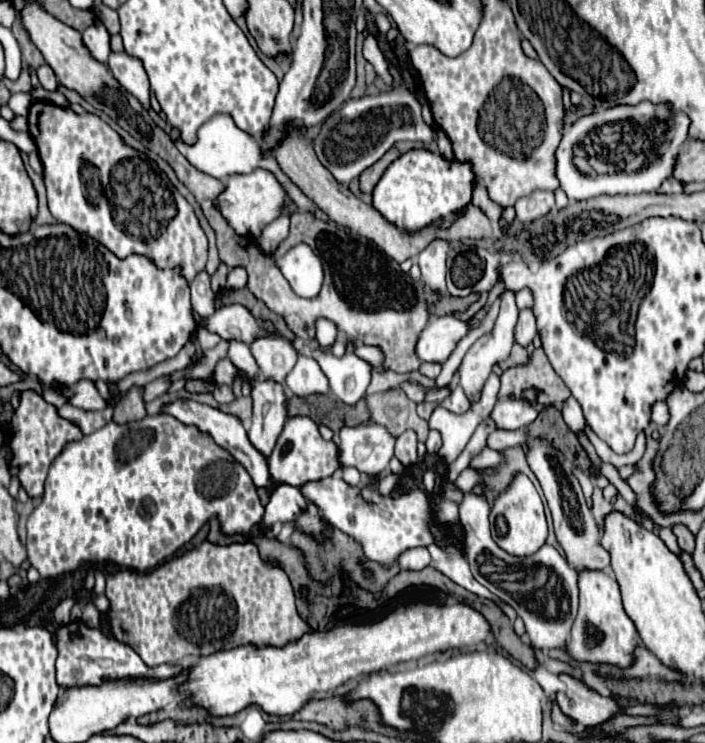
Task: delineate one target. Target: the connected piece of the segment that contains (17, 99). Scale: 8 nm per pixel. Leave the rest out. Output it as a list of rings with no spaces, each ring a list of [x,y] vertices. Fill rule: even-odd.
[[[14,93],[8,101],[8,107],[16,113],[16,115],[26,115],[28,113],[28,107],[34,99],[28,95],[28,93]]]

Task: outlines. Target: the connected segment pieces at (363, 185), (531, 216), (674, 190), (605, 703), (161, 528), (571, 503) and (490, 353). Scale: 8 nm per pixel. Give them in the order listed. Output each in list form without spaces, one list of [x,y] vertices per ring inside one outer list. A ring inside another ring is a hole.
[[[392,147],[378,163],[374,163],[372,167],[368,167],[368,169],[360,175],[360,189],[362,189],[364,193],[372,193],[372,189],[374,189],[376,183],[378,183],[378,179],[384,175],[386,167],[388,167],[394,159],[398,159],[398,157],[400,157],[400,151],[398,151],[396,147]]]
[[[532,193],[524,199],[518,199],[514,207],[520,221],[534,221],[554,207],[554,193]]]
[[[670,177],[662,183],[658,191],[665,194],[679,194],[684,191],[684,185],[673,177]]]
[[[560,675],[560,679],[566,683],[566,691],[558,693],[558,705],[562,713],[576,723],[584,727],[596,727],[620,711],[612,697],[602,697],[568,675]]]
[[[166,413],[126,425],[116,425],[111,420],[80,441],[66,443],[50,465],[42,503],[32,511],[26,525],[28,561],[46,579],[68,573],[80,563],[104,561],[134,571],[148,571],[170,559],[212,515],[218,515],[222,531],[228,535],[248,533],[264,515],[264,505],[248,471],[226,449],[218,447],[198,427],[186,427]]]
[[[540,437],[538,439],[528,439],[526,441],[526,461],[530,471],[536,475],[548,509],[552,513],[552,521],[554,521],[554,531],[558,537],[558,543],[562,545],[566,559],[572,567],[576,567],[576,571],[582,569],[606,569],[610,567],[610,555],[600,547],[600,531],[592,519],[592,513],[584,501],[582,489],[578,479],[574,477],[570,465],[566,465],[566,459],[552,447],[546,445]]]
[[[504,293],[502,295],[502,307],[500,307],[500,315],[496,319],[496,325],[492,329],[492,333],[480,337],[472,347],[470,351],[466,353],[462,365],[460,365],[460,379],[462,379],[462,385],[464,385],[464,391],[466,391],[466,397],[470,401],[478,401],[480,399],[480,391],[482,391],[482,385],[484,381],[488,379],[488,375],[492,373],[492,365],[496,365],[498,361],[506,359],[510,355],[510,349],[512,349],[512,343],[514,343],[514,323],[518,319],[518,307],[514,303],[514,295],[512,293]]]

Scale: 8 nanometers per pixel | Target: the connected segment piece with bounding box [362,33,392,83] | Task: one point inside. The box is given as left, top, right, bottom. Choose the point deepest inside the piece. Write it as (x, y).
(372, 54)

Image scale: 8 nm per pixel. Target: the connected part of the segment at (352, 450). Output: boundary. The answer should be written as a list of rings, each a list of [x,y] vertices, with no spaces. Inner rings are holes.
[[[376,423],[345,426],[340,429],[339,438],[340,469],[356,467],[368,475],[379,474],[388,467],[394,455],[394,437]]]

